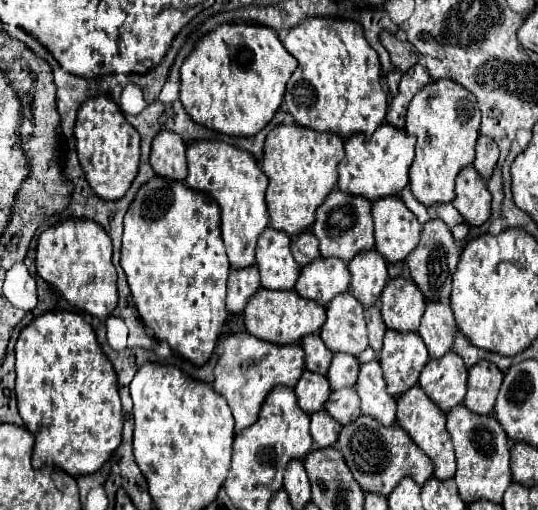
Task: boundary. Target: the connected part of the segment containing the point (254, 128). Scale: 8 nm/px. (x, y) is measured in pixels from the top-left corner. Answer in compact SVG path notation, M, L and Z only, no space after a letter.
M227 23L207 33L181 67L181 103L189 117L209 129L231 137L251 137L259 133L275 115L283 101L285 85L295 71L295 57L281 45L277 33L263 25Z

